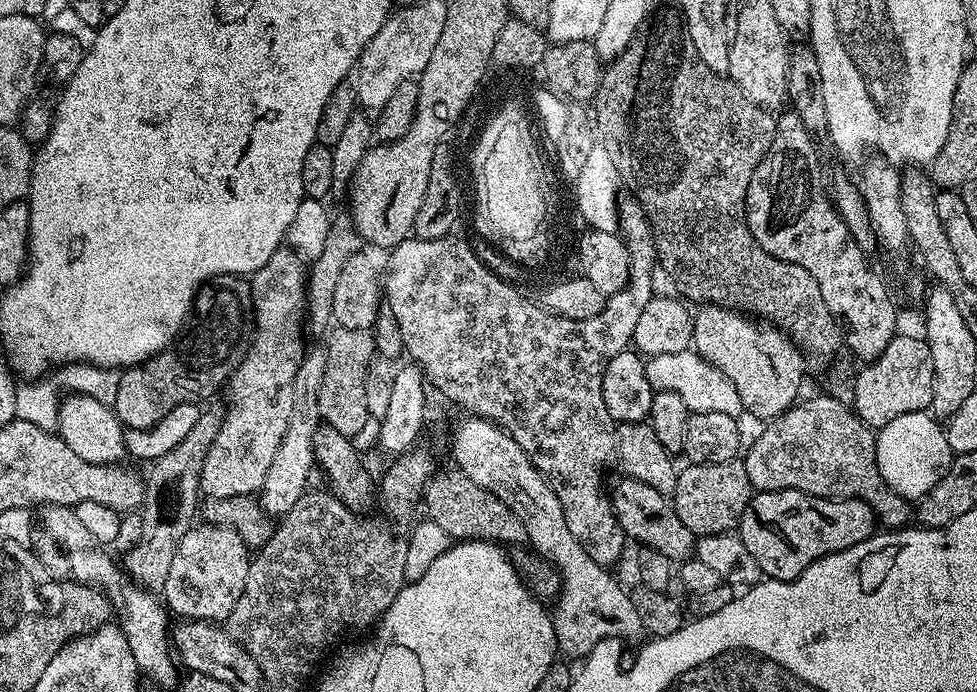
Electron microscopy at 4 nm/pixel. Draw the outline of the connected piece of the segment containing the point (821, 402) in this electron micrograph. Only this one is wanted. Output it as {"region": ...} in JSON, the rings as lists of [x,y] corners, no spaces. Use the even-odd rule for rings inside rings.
{"region":[[[830,394],[816,396],[805,404],[800,402],[789,408],[783,416],[777,416],[765,428],[768,429],[749,448],[747,445],[742,456],[746,474],[756,492],[798,490],[827,500],[861,500],[872,507],[877,521],[888,530],[903,529],[907,525],[904,523],[913,519],[913,505],[894,490],[890,490],[882,474],[878,474],[876,432],[863,424],[855,411],[841,400],[835,400]]]}

